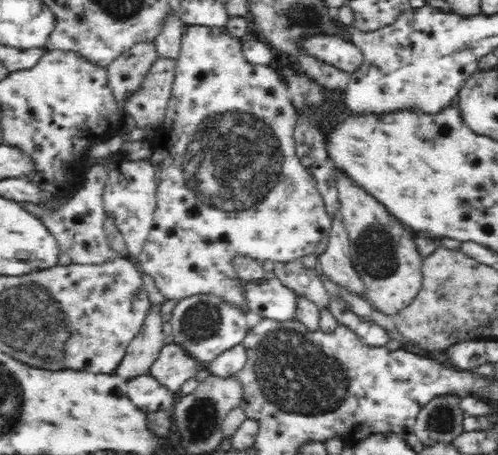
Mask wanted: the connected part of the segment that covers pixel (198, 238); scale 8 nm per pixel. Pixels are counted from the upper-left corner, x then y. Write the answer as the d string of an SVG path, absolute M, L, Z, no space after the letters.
M186 25L181 38L179 55L176 56L176 76L167 101L167 112L164 114L163 125L159 126L153 136L150 163L155 169L157 181L156 207L153 224L143 244L143 250L135 256L134 261L144 276L153 280L155 287L169 300L181 300L201 294L213 294L222 298L227 304L239 308L242 314L249 314L245 280L239 278L233 266L235 259L245 256L255 261L272 260L273 262L291 262L317 250L317 243L329 234L332 218L327 214L315 179L303 166L298 157L294 140L294 128L297 124L296 110L281 90L281 80L272 65L250 63L243 55L242 43L236 37L226 33L219 26Z

